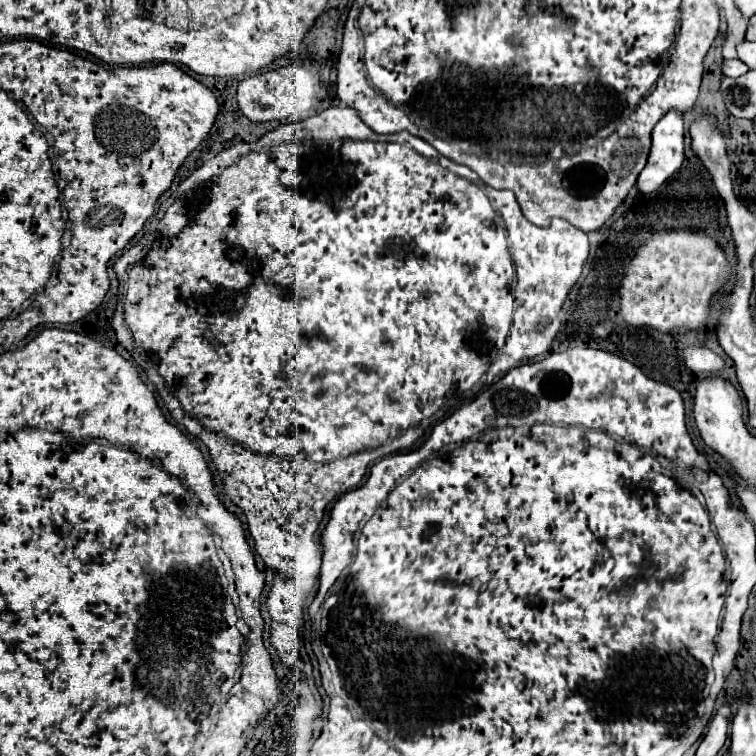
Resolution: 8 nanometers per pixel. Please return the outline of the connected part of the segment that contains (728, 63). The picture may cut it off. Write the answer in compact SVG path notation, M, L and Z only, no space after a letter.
M724 60L722 62L722 72L724 72L724 76L738 78L738 76L748 72L748 66L744 66L744 62L740 62L740 60Z

